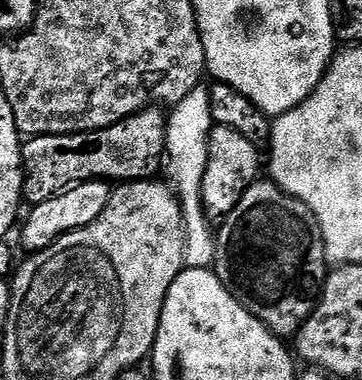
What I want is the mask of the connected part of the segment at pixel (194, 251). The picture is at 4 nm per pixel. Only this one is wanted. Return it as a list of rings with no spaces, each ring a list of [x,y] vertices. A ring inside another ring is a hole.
[[[204,89],[193,90],[178,106],[172,107],[167,118],[167,140],[163,174],[177,192],[181,210],[185,216],[185,265],[195,270],[204,270],[214,265],[217,257],[217,240],[211,219],[205,213],[201,199],[203,172],[205,171],[205,152],[207,149],[207,94]]]

